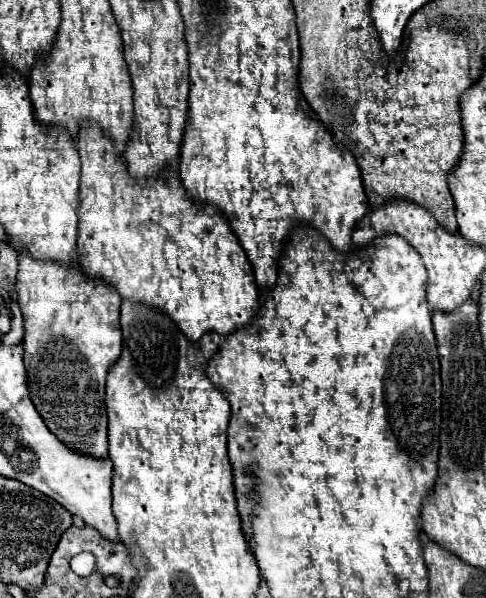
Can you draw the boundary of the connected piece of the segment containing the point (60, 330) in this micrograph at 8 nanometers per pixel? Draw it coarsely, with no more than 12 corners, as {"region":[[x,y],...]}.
{"region":[[22,254],[32,402],[70,450],[108,458],[116,290]]}

